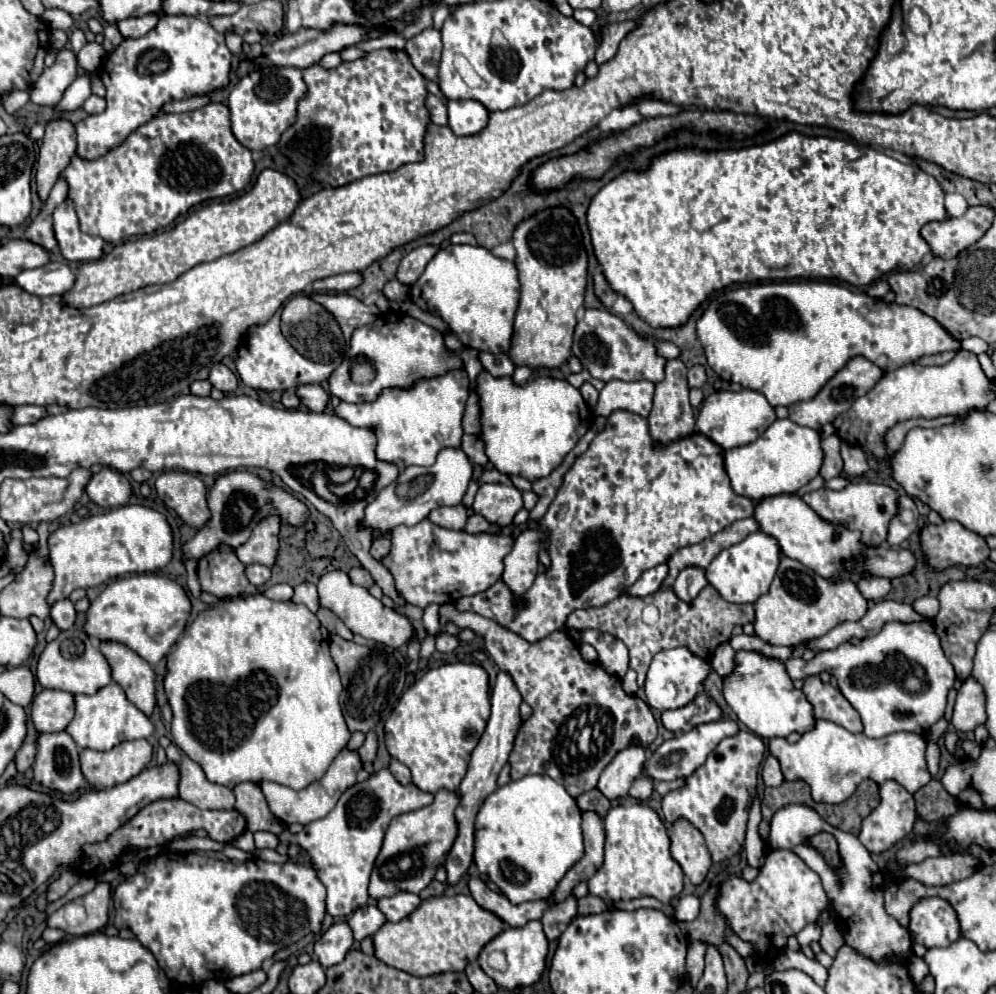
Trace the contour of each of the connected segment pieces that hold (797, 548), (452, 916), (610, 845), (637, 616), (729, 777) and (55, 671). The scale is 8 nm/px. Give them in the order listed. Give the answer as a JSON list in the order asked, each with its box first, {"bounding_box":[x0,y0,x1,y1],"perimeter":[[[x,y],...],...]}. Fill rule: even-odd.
[{"bounding_box":[752,493,864,577],"perimeter":[[[782,493],[782,495],[764,497],[760,499],[760,503],[756,503],[756,511],[752,517],[756,519],[756,523],[760,523],[762,533],[778,541],[786,557],[796,559],[806,567],[812,567],[812,571],[816,571],[822,577],[846,575],[846,571],[840,569],[842,567],[840,563],[858,557],[858,553],[864,549],[858,531],[850,531],[842,525],[834,525],[820,519],[798,495]]]},{"bounding_box":[374,895,506,977],"perimeter":[[[440,895],[422,901],[420,907],[400,923],[384,923],[374,935],[374,949],[376,949],[374,955],[386,965],[416,977],[428,977],[444,971],[464,971],[468,963],[474,963],[478,959],[482,947],[504,929],[506,923],[498,915],[484,911],[470,895]]]},{"bounding_box":[588,805,684,903],"perimeter":[[[616,805],[604,817],[604,863],[596,875],[588,881],[592,895],[612,901],[630,901],[640,897],[654,897],[662,903],[670,903],[680,895],[684,887],[682,867],[670,855],[670,839],[666,825],[654,809],[648,805]]]},{"bounding_box":[566,585,754,685],"perimeter":[[[706,585],[700,595],[690,601],[684,603],[680,601],[672,589],[658,589],[656,593],[648,595],[648,597],[628,597],[628,595],[620,595],[618,599],[614,599],[612,603],[604,605],[604,607],[590,607],[590,609],[578,609],[574,611],[568,621],[566,627],[576,627],[576,629],[598,629],[602,633],[610,633],[614,637],[618,637],[620,641],[624,641],[624,645],[630,651],[630,669],[634,669],[638,673],[638,685],[644,685],[644,677],[646,671],[652,663],[652,657],[658,651],[664,649],[674,649],[674,647],[688,647],[694,655],[702,657],[702,659],[710,659],[712,651],[730,639],[730,633],[736,625],[746,625],[746,623],[754,623],[754,607],[752,605],[732,605],[728,601],[724,601],[720,597],[720,593]],[[646,605],[656,605],[660,611],[660,617],[656,621],[656,625],[646,625],[642,621],[642,609]]]},{"bounding_box":[662,731,764,863],"perimeter":[[[740,731],[734,737],[726,737],[718,747],[708,755],[706,763],[700,765],[684,783],[684,787],[670,791],[662,797],[662,811],[668,823],[674,823],[680,817],[686,817],[706,839],[712,861],[720,863],[730,859],[742,849],[748,811],[756,795],[758,767],[764,757],[764,743],[758,735],[750,731]]]},{"bounding_box":[34,629,112,695],"perimeter":[[[72,629],[72,631],[74,631],[74,637],[78,637],[84,643],[84,653],[80,657],[76,657],[76,659],[64,659],[62,653],[60,653],[62,639],[54,639],[44,647],[44,651],[42,651],[40,659],[38,659],[34,675],[36,675],[36,681],[44,689],[60,689],[60,691],[68,691],[72,695],[76,695],[76,693],[92,695],[92,693],[96,693],[98,689],[106,687],[112,681],[110,667],[108,667],[104,655],[90,643],[90,639],[82,631],[78,631],[78,629]]]}]

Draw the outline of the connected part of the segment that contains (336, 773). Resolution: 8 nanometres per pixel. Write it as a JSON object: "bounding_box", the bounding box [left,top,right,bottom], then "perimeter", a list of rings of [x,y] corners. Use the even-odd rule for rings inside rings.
{"bounding_box":[260,747,362,825],"perimeter":[[[344,747],[344,751],[340,751],[340,755],[332,761],[332,765],[328,767],[326,775],[320,781],[314,781],[312,785],[294,791],[286,785],[280,783],[272,783],[272,781],[262,781],[260,789],[268,801],[270,811],[276,815],[276,819],[280,819],[284,825],[292,825],[292,823],[300,823],[300,825],[308,825],[320,817],[324,817],[326,813],[332,811],[332,807],[336,805],[338,797],[356,783],[356,773],[362,769],[362,759],[358,755],[358,751],[350,751]]]}

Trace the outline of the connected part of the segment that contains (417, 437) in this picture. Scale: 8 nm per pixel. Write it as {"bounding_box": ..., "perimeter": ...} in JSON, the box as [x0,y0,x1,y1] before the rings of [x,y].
{"bounding_box":[334,371,468,469],"perimeter":[[[450,371],[442,377],[434,377],[434,379],[424,379],[418,381],[412,389],[386,389],[382,391],[382,395],[372,401],[372,403],[340,403],[334,409],[334,415],[348,421],[354,427],[370,427],[374,429],[376,437],[378,437],[378,445],[376,445],[376,457],[380,461],[386,463],[394,463],[398,469],[410,467],[410,465],[432,465],[436,461],[438,451],[446,449],[446,447],[460,447],[462,445],[462,415],[464,415],[464,405],[468,399],[468,375],[466,371]]]}

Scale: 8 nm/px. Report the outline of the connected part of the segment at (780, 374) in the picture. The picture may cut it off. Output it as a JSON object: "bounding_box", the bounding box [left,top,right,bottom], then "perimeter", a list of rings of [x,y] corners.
{"bounding_box":[696,281,960,407],"perimeter":[[[774,281],[746,287],[732,287],[710,301],[696,325],[698,341],[704,345],[708,365],[726,381],[740,383],[746,389],[758,389],[766,395],[772,407],[792,405],[816,397],[820,387],[848,363],[848,359],[862,355],[876,363],[882,371],[894,371],[902,365],[916,363],[924,355],[960,349],[960,341],[952,339],[936,319],[904,307],[886,303],[884,299],[866,293],[852,293],[850,289],[828,281]]]}

